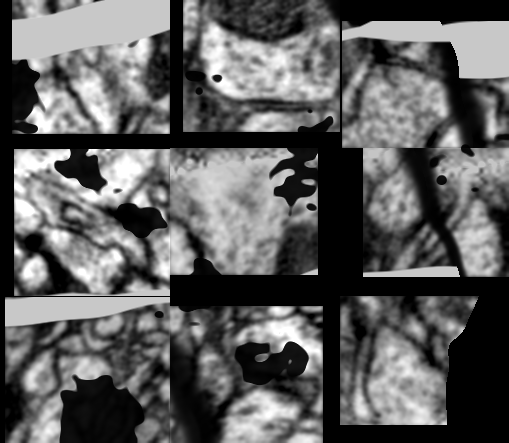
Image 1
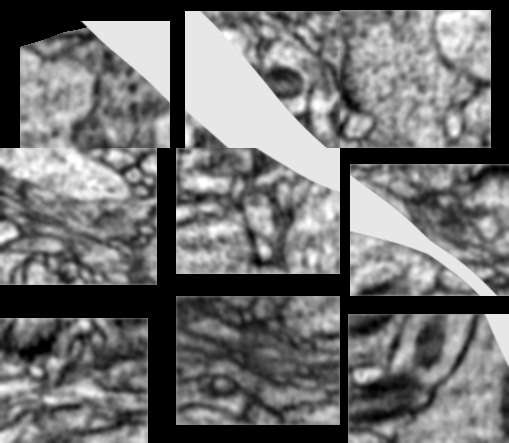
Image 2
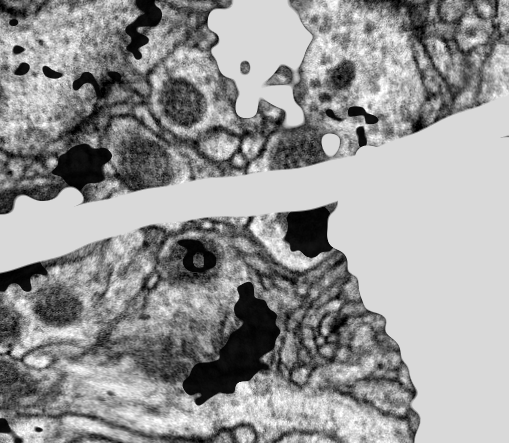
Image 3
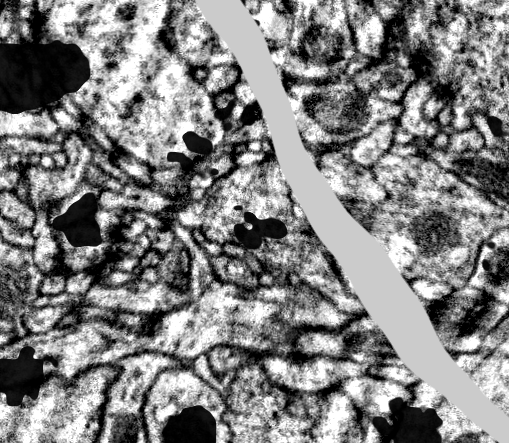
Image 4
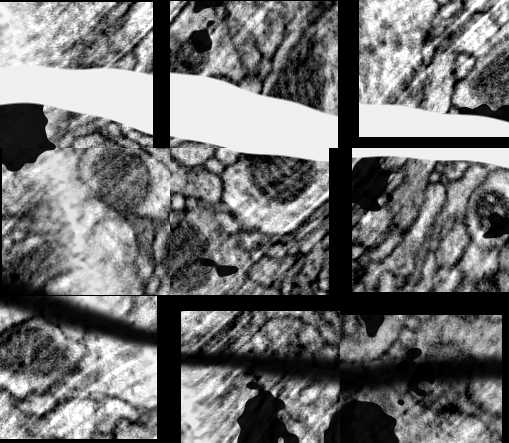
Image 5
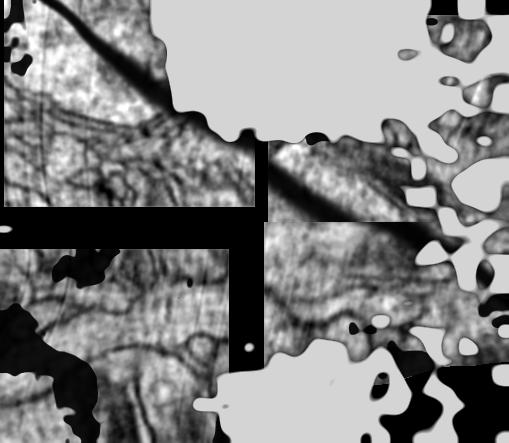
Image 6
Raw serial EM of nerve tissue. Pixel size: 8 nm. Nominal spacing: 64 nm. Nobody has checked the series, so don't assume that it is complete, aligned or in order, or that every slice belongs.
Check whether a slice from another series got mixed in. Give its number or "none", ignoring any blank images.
1

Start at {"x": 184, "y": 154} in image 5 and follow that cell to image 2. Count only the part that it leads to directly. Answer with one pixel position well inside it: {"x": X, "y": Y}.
{"x": 150, "y": 166}

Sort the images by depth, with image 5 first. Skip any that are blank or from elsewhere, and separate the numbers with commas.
5, 3, 6, 4, 2

